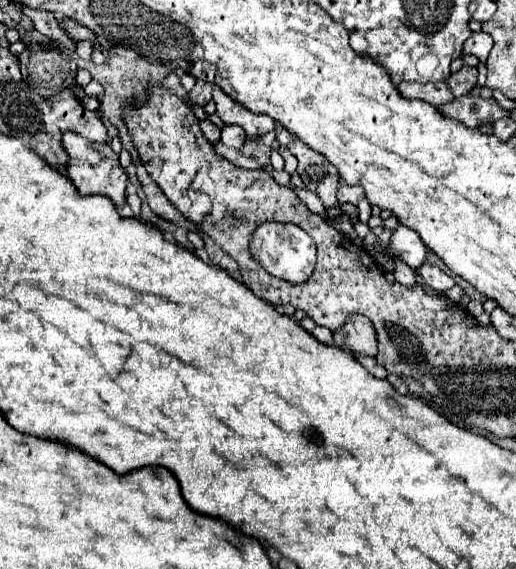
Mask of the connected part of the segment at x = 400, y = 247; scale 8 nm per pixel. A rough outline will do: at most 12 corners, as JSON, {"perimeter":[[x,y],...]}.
{"perimeter":[[398,225],[388,249],[412,269],[426,261],[426,245],[412,229]]}

